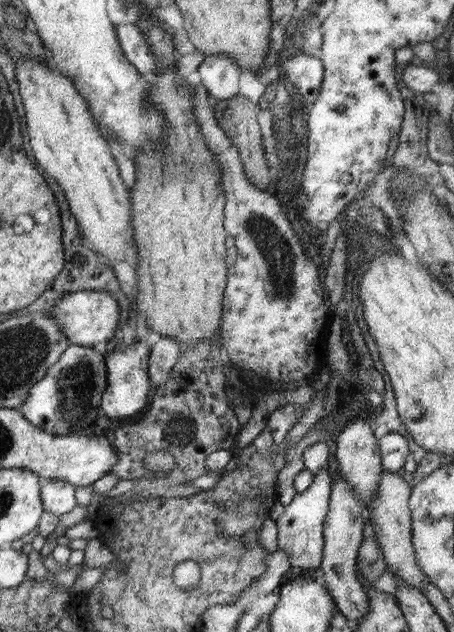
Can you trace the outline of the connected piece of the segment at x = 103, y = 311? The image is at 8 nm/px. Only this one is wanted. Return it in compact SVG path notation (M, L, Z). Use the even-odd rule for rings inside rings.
M76 291L65 293L51 308L60 330L67 336L71 344L93 347L96 343L111 340L113 334L121 327L119 324L119 304L106 291Z

